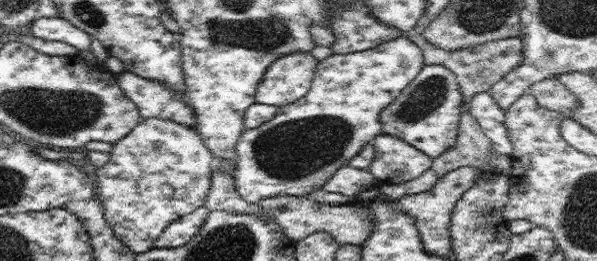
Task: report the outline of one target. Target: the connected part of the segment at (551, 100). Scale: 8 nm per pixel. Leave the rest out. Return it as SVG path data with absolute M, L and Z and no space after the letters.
M557 76L532 85L528 92L536 98L540 106L561 112L564 117L577 109L576 96L560 83Z

